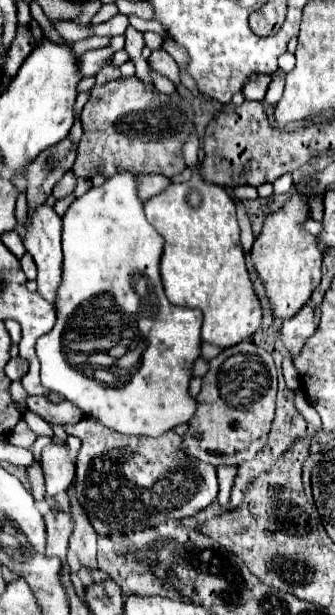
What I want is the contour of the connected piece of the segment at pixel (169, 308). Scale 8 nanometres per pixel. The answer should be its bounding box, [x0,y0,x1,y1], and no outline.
[36,170,202,436]

